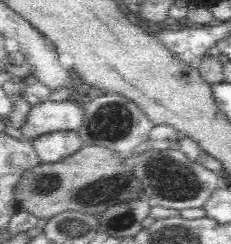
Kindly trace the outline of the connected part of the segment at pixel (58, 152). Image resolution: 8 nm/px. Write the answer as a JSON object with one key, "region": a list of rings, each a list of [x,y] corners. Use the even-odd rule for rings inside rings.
{"region":[[[59,130],[41,134],[32,140],[38,161],[43,164],[61,162],[84,145],[77,130]]]}

